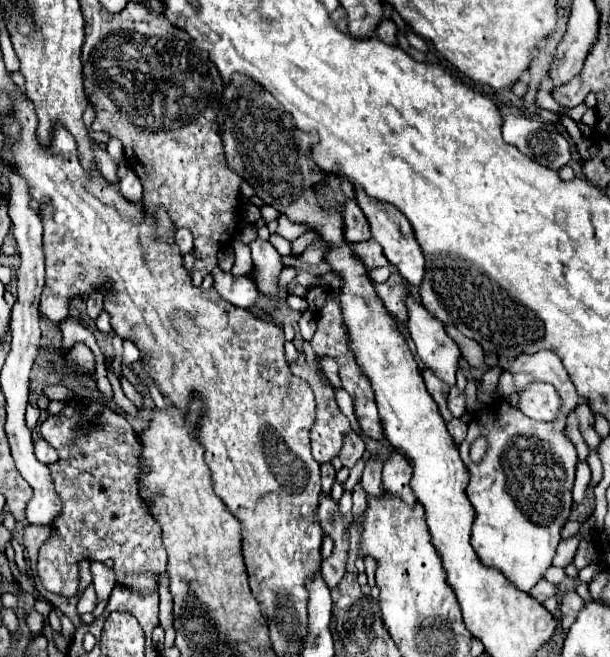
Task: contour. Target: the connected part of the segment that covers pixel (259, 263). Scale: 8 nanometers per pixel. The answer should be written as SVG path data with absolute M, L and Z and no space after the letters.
M254 240L250 242L252 248L252 262L254 262L254 282L258 290L270 300L278 302L280 292L278 292L278 276L282 272L282 256L276 252L276 248L270 242L264 240Z

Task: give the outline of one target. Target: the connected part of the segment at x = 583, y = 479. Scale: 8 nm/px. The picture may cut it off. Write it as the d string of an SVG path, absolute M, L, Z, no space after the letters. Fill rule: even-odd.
M578 462L578 468L576 468L576 482L574 482L574 490L572 490L572 498L576 504L580 504L586 496L586 488L590 484L590 478L592 478L592 472L590 472L590 466L586 462Z

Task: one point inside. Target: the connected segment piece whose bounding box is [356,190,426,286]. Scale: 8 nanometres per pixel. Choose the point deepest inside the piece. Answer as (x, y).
(389, 227)

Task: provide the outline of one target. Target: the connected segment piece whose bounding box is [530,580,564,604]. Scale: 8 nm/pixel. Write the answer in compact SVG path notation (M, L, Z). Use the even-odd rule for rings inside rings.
M540 580L540 584L536 584L536 588L530 592L532 598L536 598L540 604L544 604L550 596L562 596L564 592L560 590L560 586L552 584L552 582L546 582L546 580Z

